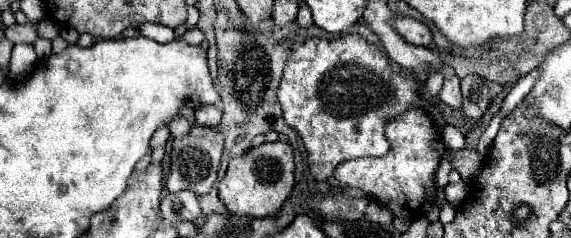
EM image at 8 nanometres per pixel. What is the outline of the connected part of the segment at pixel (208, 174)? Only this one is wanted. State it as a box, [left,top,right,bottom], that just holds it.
[165,125,225,195]

